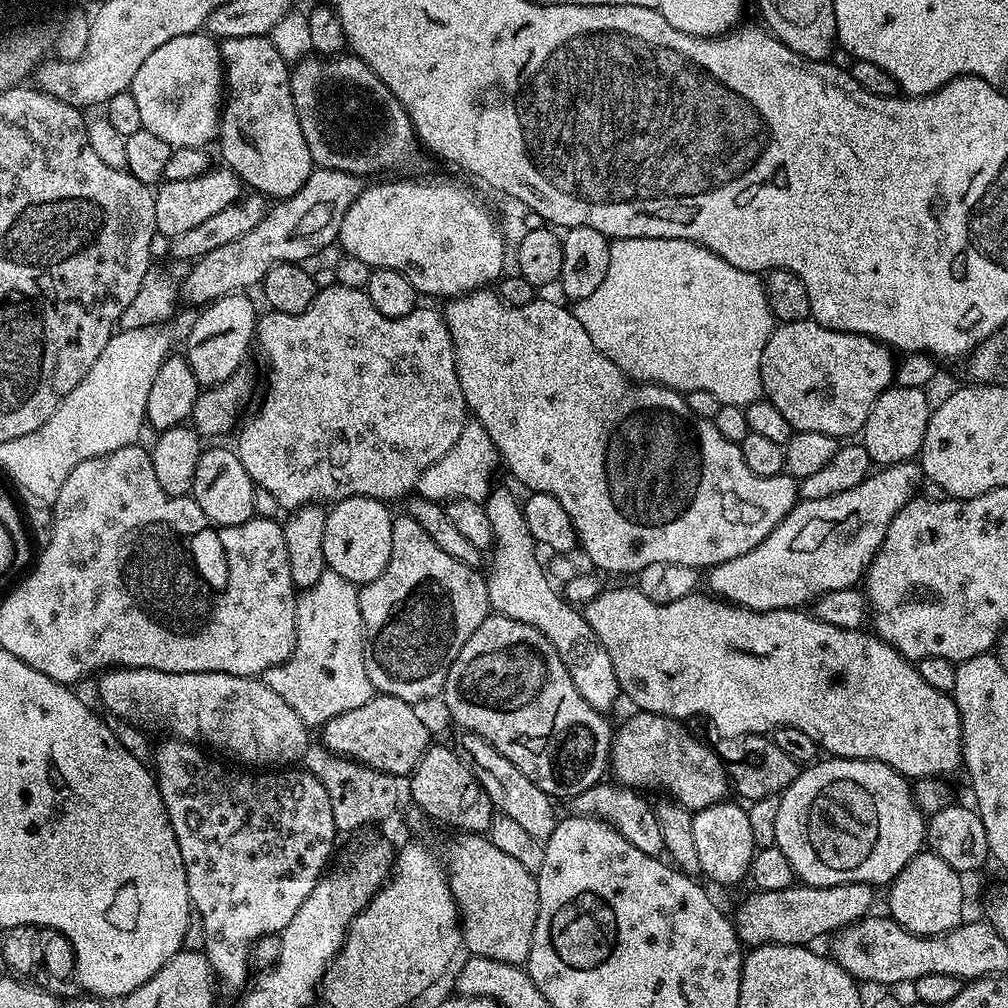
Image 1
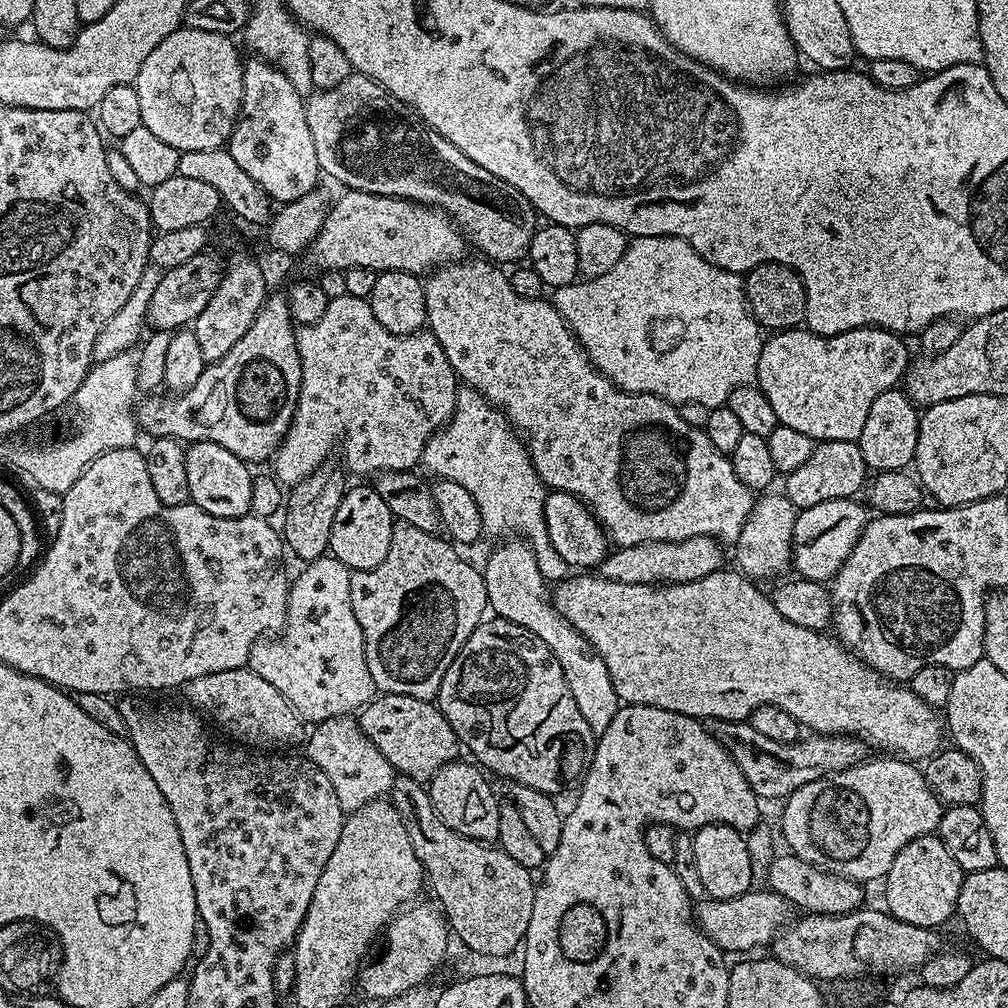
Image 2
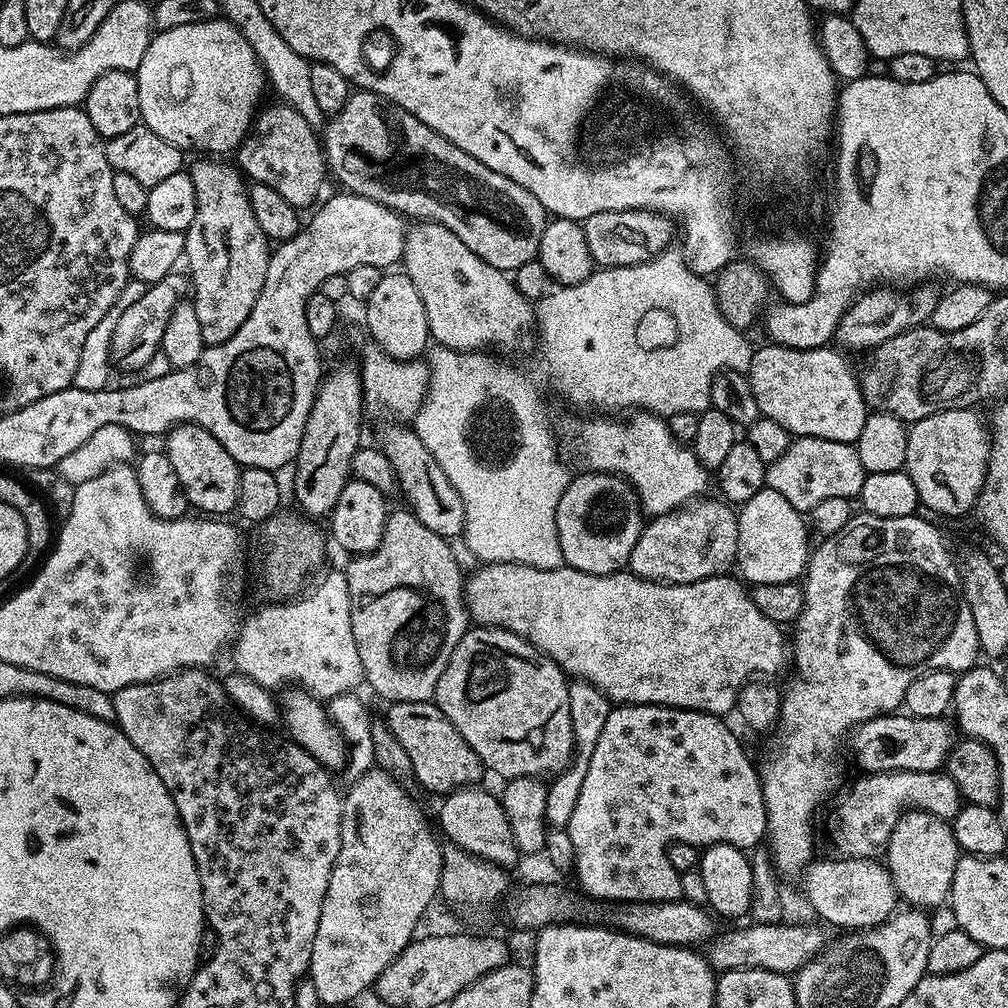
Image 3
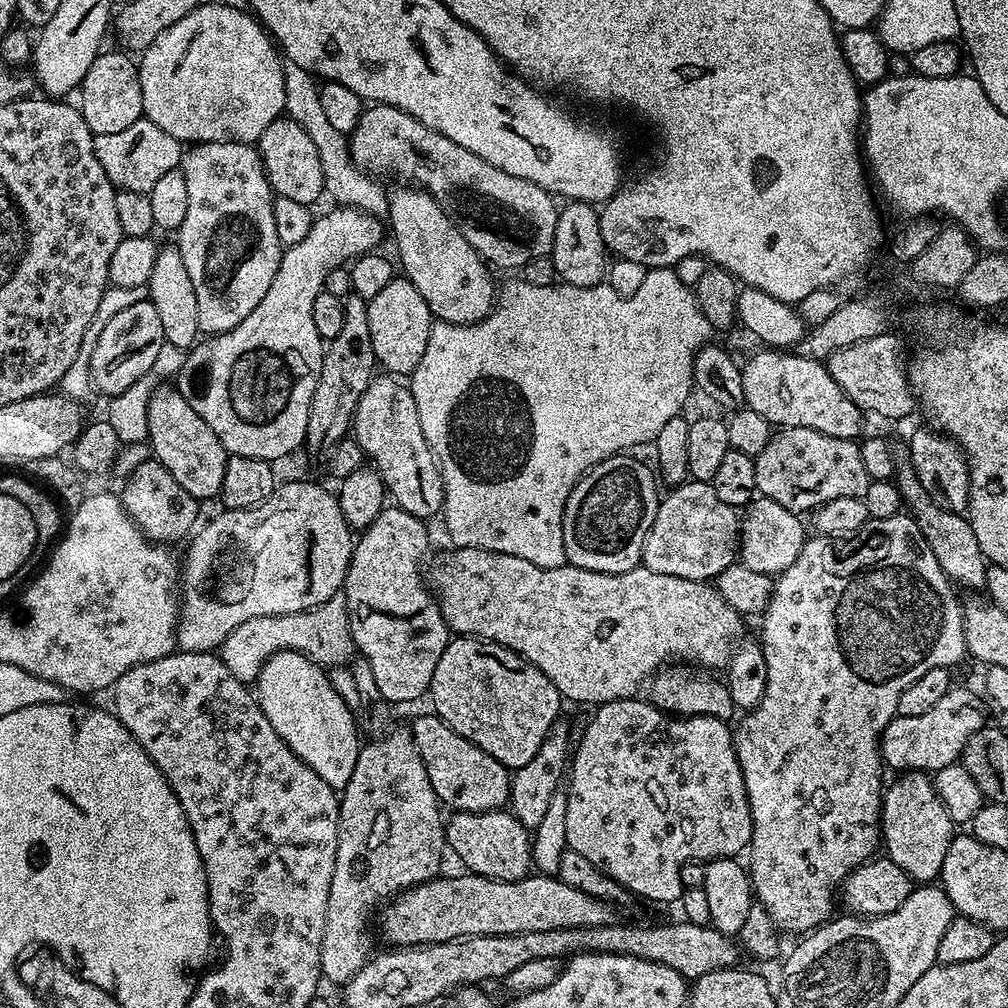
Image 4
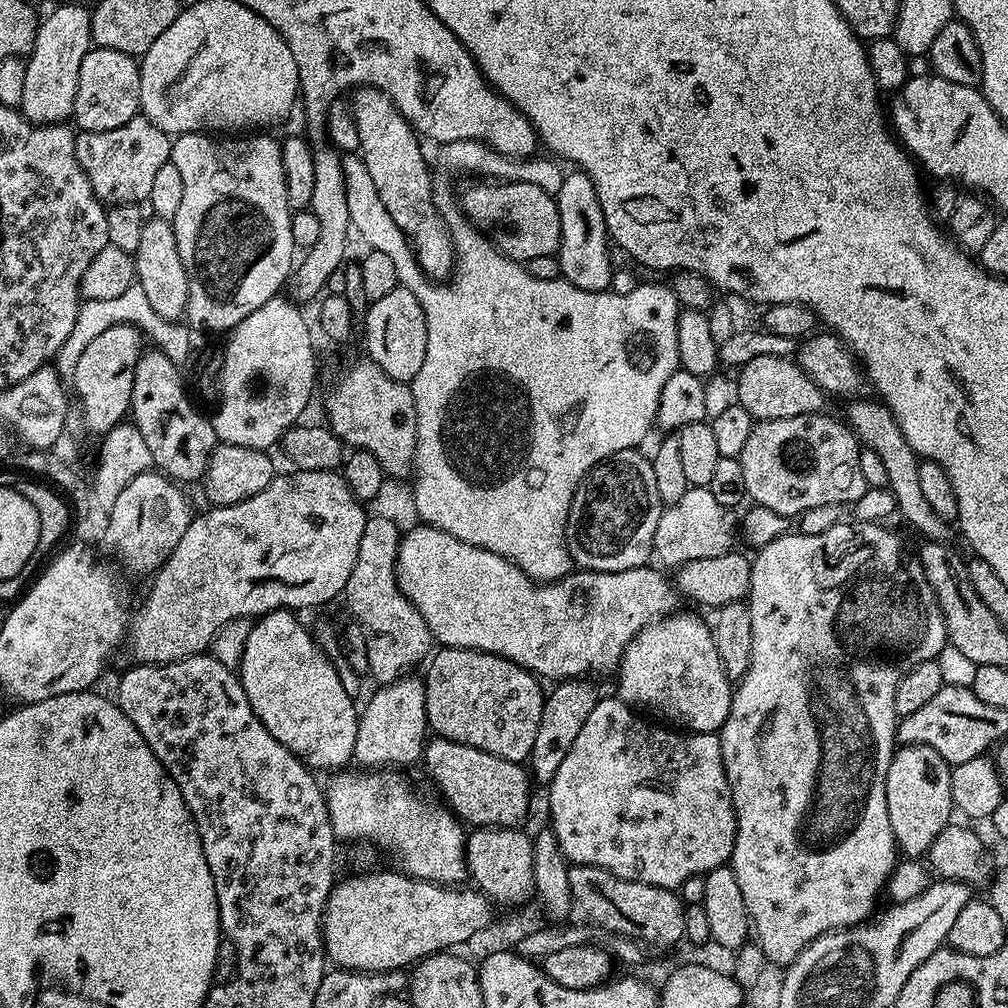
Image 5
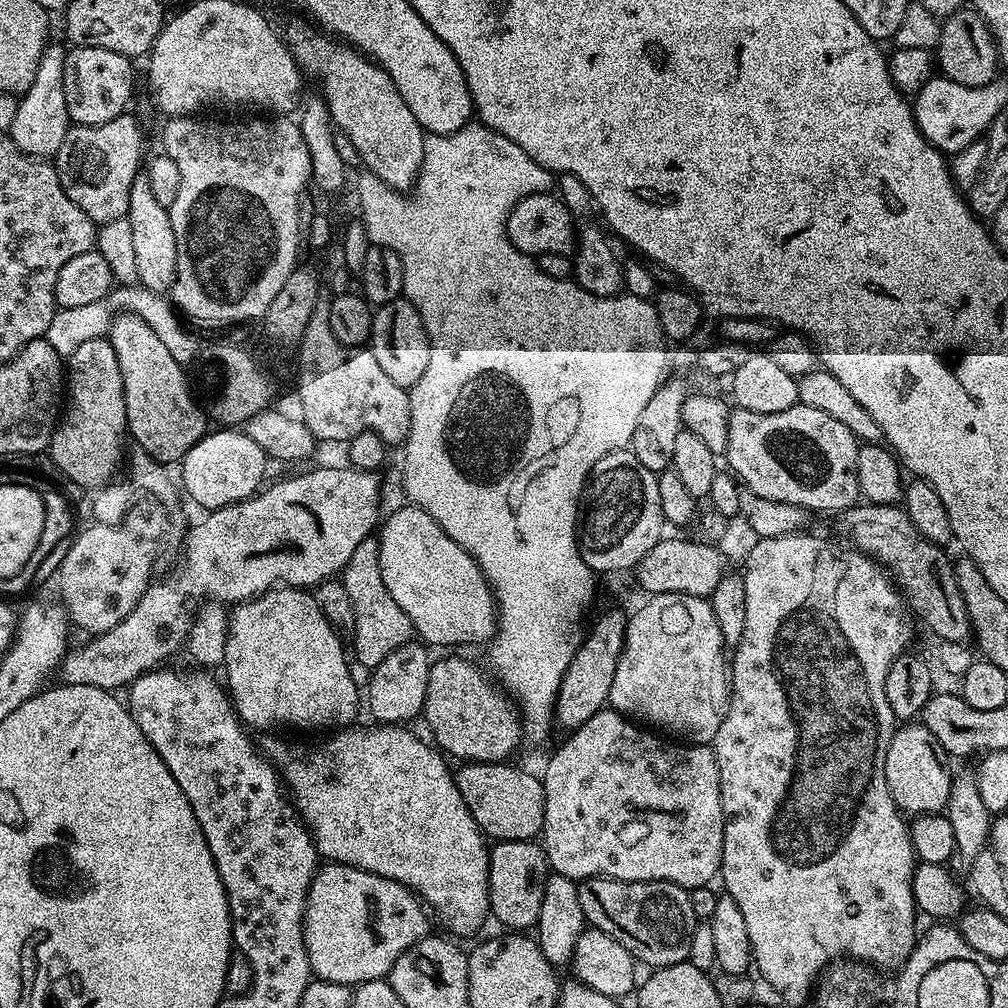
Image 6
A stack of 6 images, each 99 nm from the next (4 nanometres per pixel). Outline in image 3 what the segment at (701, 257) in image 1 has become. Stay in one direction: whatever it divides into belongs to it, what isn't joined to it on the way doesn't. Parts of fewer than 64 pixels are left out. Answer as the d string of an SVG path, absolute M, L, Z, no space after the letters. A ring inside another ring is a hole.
M665 250L658 253L652 260L647 260L641 264L631 264L625 268L600 268L593 271L592 276L586 278L586 282L557 287L554 294L535 301L534 328L537 333L540 331L540 356L548 363L548 380L558 395L565 396L570 403L577 404L580 408L592 408L588 410L628 408L627 410L654 412L661 418L667 418L683 412L699 414L712 407L710 386L712 379L719 372L731 370L747 373L754 351L753 345L748 345L746 338L748 336L726 320L716 301L713 285L705 277L694 274L694 270L690 270L690 266L684 261L683 251L672 251Z

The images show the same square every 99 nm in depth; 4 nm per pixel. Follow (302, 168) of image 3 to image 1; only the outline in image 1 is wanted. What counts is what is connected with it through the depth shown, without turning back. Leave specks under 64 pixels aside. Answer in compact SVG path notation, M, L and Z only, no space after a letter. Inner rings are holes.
M268 36L220 40L226 99L220 113L218 145L225 165L253 193L265 198L292 196L310 178L313 170L310 146L298 126L298 110L290 90L289 61L274 50Z

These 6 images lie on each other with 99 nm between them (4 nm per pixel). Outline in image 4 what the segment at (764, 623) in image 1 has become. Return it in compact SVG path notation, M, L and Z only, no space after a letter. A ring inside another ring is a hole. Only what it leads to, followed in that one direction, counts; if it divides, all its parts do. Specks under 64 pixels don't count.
M453 547L432 568L432 580L430 576L430 588L434 593L434 599L440 605L440 612L444 615L444 621L448 623L453 633L461 636L477 636L480 640L493 640L503 648L514 650L522 658L529 660L560 692L565 701L573 700L576 704L592 704L599 706L615 700L630 700L637 695L640 683L647 681L656 675L661 668L671 665L673 662L691 662L704 670L727 669L728 660L732 657L737 644L745 635L744 624L740 613L734 610L722 598L720 591L711 583L703 580L691 580L690 578L678 578L669 574L658 574L646 567L632 568L629 572L610 574L609 572L595 572L585 568L575 568L573 564L564 563L560 568L539 568L534 562L526 562L526 558L514 558L514 554L497 554L481 548Z

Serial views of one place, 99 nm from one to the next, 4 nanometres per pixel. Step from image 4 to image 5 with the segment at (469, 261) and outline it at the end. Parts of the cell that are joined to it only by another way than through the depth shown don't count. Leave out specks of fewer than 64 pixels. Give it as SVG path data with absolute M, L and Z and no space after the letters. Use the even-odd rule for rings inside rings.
M360 86L355 89L354 95L356 97L350 100L352 106L352 113L356 119L356 125L358 126L358 142L360 143L360 152L362 153L362 159L364 162L364 169L370 174L370 178L374 181L374 186L378 190L378 198L382 198L382 206L386 206L387 212L390 213L390 218L394 218L394 222L398 222L398 226L402 230L402 234L408 239L408 243L412 246L412 253L416 255L416 260L420 264L420 270L425 276L431 278L436 282L444 282L451 277L456 266L456 248L452 245L452 233L450 231L449 221L444 221L440 215L442 215L441 209L438 207L437 201L434 199L434 192L432 196L432 176L428 173L428 164L424 161L424 152L420 149L422 145L421 137L418 135L412 123L404 117L404 114L398 110L398 106L394 106L394 102L388 97L387 92L381 90L381 88L370 88L367 86Z

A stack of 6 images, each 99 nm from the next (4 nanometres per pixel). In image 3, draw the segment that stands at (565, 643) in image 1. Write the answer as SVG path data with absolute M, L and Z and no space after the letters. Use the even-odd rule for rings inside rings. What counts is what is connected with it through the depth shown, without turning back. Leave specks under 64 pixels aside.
M587 682L569 683L570 718L574 730L572 761L566 770L551 777L546 794L546 814L549 825L553 828L567 829L570 814L574 814L574 806L578 803L582 791L582 782L586 782L586 770L590 770L590 758L594 758L594 746L598 746L598 738L602 735L602 726L606 726L606 718L610 711L610 701L598 689Z

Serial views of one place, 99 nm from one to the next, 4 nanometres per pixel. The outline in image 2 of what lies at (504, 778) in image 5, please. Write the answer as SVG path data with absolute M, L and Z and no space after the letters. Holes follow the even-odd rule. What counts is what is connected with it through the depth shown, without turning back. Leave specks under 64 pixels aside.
M380 694L359 709L358 721L366 738L372 740L399 775L421 782L431 780L442 766L457 759L459 752L456 751L462 748L450 722L446 722L432 700L419 700L402 694Z

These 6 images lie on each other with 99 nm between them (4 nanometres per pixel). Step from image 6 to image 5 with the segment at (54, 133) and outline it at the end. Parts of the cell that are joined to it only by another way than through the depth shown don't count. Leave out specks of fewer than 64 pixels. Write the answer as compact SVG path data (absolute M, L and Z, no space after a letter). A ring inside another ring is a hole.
M64 4L39 21L32 51L26 57L26 83L19 111L32 124L63 124L73 119L78 69L92 43L92 13L80 4Z

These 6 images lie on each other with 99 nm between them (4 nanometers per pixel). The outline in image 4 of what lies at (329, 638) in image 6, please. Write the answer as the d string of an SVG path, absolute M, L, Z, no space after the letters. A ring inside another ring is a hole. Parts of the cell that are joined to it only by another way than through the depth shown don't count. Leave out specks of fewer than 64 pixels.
M275 652L261 666L254 681L254 692L262 714L274 726L274 734L294 750L322 782L343 790L354 774L362 736L356 727L353 709L348 708L340 694L331 686L329 673L301 652Z

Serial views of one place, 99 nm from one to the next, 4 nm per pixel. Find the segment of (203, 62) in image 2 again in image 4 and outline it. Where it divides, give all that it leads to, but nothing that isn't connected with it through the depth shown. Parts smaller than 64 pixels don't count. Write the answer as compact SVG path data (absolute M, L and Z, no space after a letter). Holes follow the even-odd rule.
M219 2L212 4L197 3L186 18L181 18L179 22L174 22L170 30L162 30L154 42L145 48L138 60L140 70L140 85L142 86L142 102L144 103L144 116L154 121L166 134L170 134L175 140L183 142L185 145L209 144L210 142L238 142L239 144L255 145L262 138L262 130L270 126L270 122L281 119L285 115L286 106L286 82L284 81L284 64L281 53L271 36L268 35L263 24L256 19L251 11L234 6L222 6Z

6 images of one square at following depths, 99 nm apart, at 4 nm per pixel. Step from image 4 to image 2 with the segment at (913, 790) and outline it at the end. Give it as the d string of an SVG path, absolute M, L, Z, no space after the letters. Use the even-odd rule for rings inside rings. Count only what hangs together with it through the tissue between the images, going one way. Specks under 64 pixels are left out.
M939 835L919 836L898 850L894 866L890 866L888 875L884 877L883 907L894 918L910 926L939 929L940 924L957 915L956 903L965 875L958 862L950 858L950 850L946 850Z

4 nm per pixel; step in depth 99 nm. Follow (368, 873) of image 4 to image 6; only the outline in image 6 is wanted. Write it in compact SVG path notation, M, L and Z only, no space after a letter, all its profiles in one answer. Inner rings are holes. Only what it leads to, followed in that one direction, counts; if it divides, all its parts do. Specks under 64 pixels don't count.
M409 642L407 644L399 644L394 651L386 654L386 658L382 658L382 662L377 668L371 669L366 685L366 712L373 717L373 721L381 724L400 724L408 722L404 720L412 720L421 715L424 710L424 699L426 698L426 682L428 681L428 665L430 663L429 649L420 642Z

